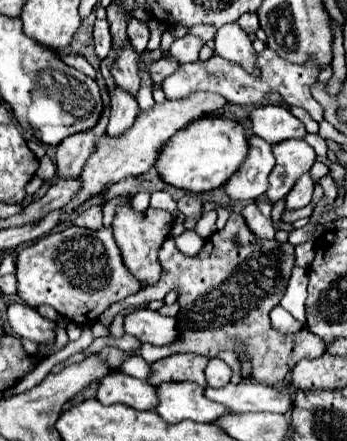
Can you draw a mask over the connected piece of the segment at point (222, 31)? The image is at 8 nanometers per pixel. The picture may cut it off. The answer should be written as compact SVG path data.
M231 22L219 28L215 36L215 52L225 60L241 64L249 72L255 64L253 44L249 40L249 34L243 32L243 28L239 28L239 22Z

